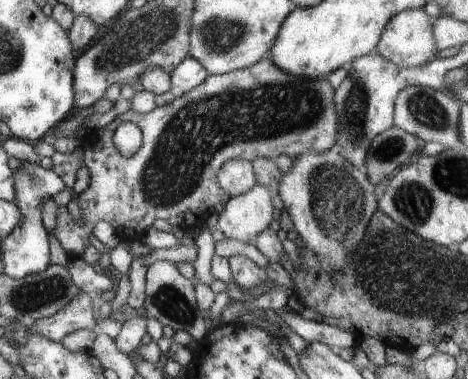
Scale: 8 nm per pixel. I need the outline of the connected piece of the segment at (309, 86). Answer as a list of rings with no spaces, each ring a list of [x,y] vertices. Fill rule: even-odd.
[[[269,55],[246,69],[209,75],[201,84],[169,104],[156,106],[148,113],[119,113],[104,128],[91,131],[95,140],[89,143],[85,139],[82,145],[83,162],[89,170],[90,182],[86,190],[75,196],[81,208],[81,220],[77,221],[67,207],[57,207],[53,233],[67,256],[74,258],[87,250],[89,236],[99,220],[109,222],[123,242],[142,239],[157,218],[163,218],[185,231],[203,226],[215,204],[225,204],[231,198],[221,190],[216,179],[221,165],[227,160],[253,162],[263,157],[275,162],[281,154],[287,154],[293,160],[306,152],[329,151],[337,131],[334,92],[327,80],[310,81],[287,74],[274,66]],[[122,122],[132,122],[142,132],[143,144],[131,158],[121,155],[112,141],[113,132]]]

